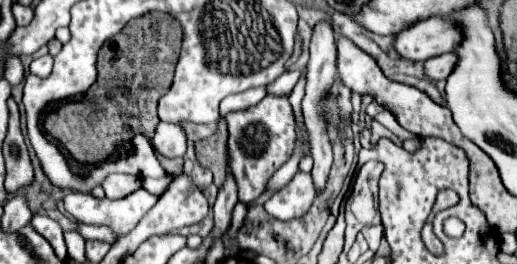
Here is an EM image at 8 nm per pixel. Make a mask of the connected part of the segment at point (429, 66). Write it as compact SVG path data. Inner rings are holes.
M440 54L424 62L424 76L430 80L446 80L448 74L454 70L456 64L456 54Z

